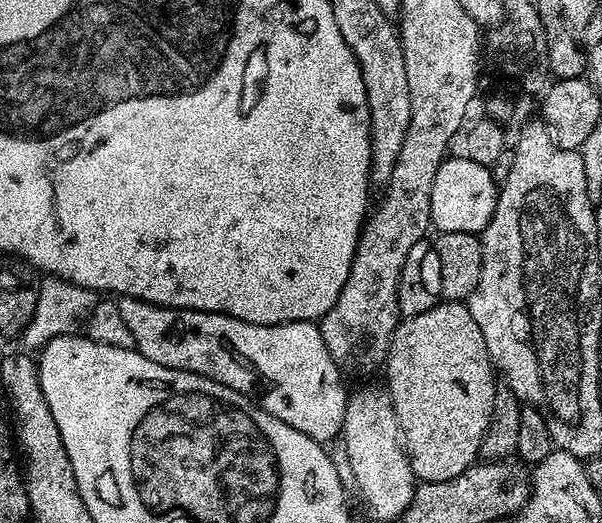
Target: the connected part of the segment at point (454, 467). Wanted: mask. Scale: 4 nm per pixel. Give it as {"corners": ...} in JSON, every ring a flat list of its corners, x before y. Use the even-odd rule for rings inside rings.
{"corners":[[440,301,437,302,435,307,426,309,426,313,418,313,417,315,410,315,401,318,397,322,394,333,392,334,392,340,388,346,388,357,386,360,386,372,388,371,388,383,386,382,386,390,388,396,392,398,392,404,394,405,394,413,398,417,398,425,400,426,400,438,403,442,405,452,408,457,408,463,412,466,413,476,420,483,433,483,434,481,450,481,454,477,458,477,465,469,473,466,477,462,480,454,480,446,482,445,482,437,486,433,488,428,488,422,490,421,490,415,472,415,468,405,474,405,474,403,466,403,466,397,464,393,460,391,460,385,458,381,466,381,468,375,474,375,474,371,494,371,494,368,488,357,488,350,486,349,484,342,482,341,482,335,476,325,474,325,474,319,470,317,467,306,460,301],[460,355,476,355,476,359,468,359,468,357,462,357]]}

